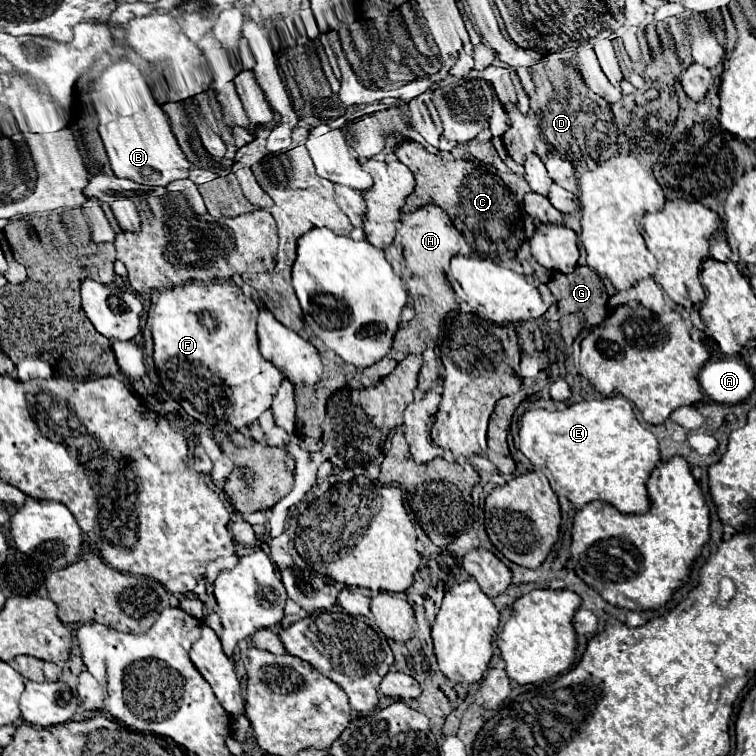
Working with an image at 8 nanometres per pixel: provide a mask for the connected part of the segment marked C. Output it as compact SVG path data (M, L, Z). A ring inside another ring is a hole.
M405 141L403 145L395 149L395 155L399 157L401 163L405 163L411 169L417 181L415 191L405 201L405 207L403 207L405 213L411 213L429 203L439 205L453 219L453 225L465 237L469 247L473 247L473 251L477 251L481 257L505 263L503 259L507 257L507 253L509 253L509 259L515 255L513 243L515 243L517 231L511 231L509 235L509 217L513 213L519 213L521 207L499 175L495 175L483 165L475 165L469 161L451 159L449 163L443 157L429 153L417 141ZM459 189L461 189L461 197L459 197Z

